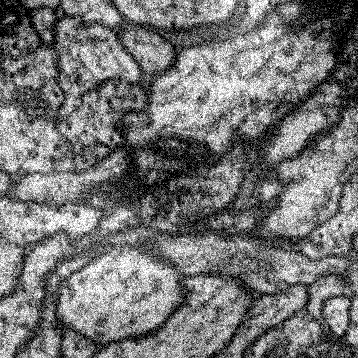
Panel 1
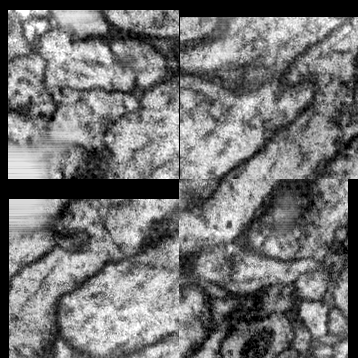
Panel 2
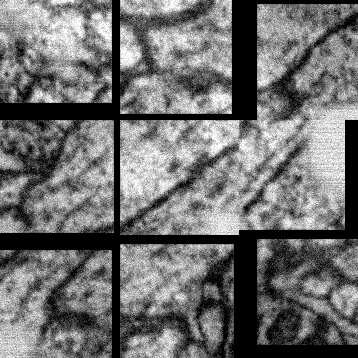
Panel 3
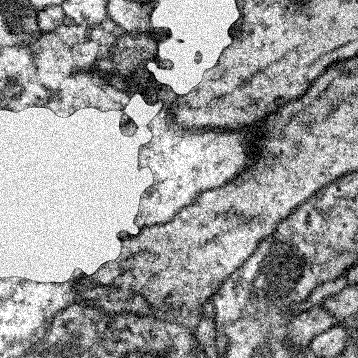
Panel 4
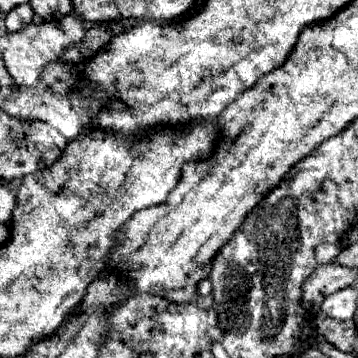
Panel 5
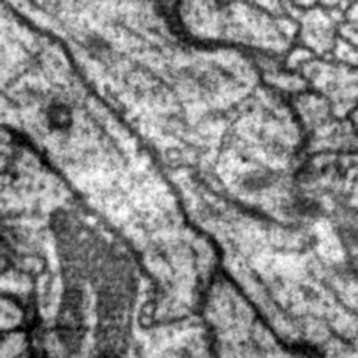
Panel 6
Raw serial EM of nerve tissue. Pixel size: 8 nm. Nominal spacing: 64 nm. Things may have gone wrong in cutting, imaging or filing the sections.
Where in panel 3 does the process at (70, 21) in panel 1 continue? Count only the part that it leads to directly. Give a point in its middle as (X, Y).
(50, 36)

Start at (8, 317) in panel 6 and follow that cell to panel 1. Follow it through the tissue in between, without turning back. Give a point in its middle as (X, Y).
(336, 311)

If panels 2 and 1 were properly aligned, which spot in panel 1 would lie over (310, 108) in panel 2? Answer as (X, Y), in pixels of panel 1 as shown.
(321, 87)

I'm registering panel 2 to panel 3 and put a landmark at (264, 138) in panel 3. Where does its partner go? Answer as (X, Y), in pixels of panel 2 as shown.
(278, 163)

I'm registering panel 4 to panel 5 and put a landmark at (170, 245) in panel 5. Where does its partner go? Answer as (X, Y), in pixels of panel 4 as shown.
(172, 262)

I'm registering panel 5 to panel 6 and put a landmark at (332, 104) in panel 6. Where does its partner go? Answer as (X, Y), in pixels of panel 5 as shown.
(28, 71)

